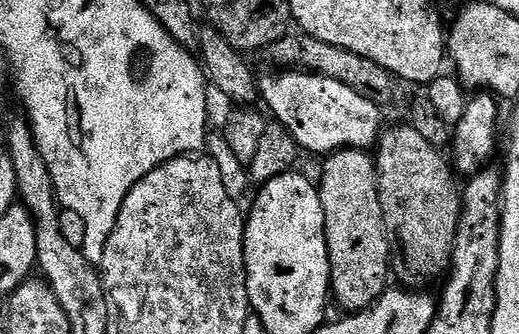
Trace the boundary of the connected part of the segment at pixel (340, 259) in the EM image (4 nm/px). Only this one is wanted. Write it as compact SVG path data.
M344 149L326 156L323 183L318 184L331 253L331 295L347 313L366 311L377 303L388 290L387 275L389 279L393 271L393 244L387 238L379 196L379 168L367 155L363 149Z

